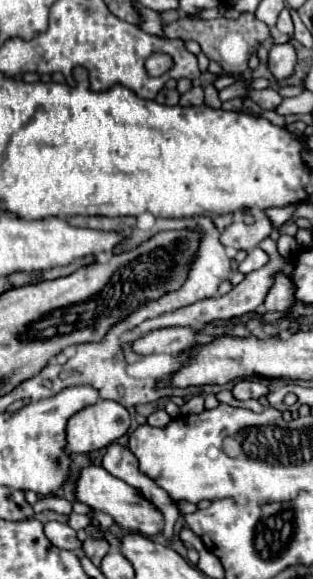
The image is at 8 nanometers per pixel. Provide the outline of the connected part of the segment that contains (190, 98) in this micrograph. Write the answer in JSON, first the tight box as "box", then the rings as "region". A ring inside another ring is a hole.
{"box":[179,86,203,106],"region":[[[193,86],[189,92],[181,94],[179,104],[181,106],[201,106],[203,104],[203,88],[201,86]]]}

